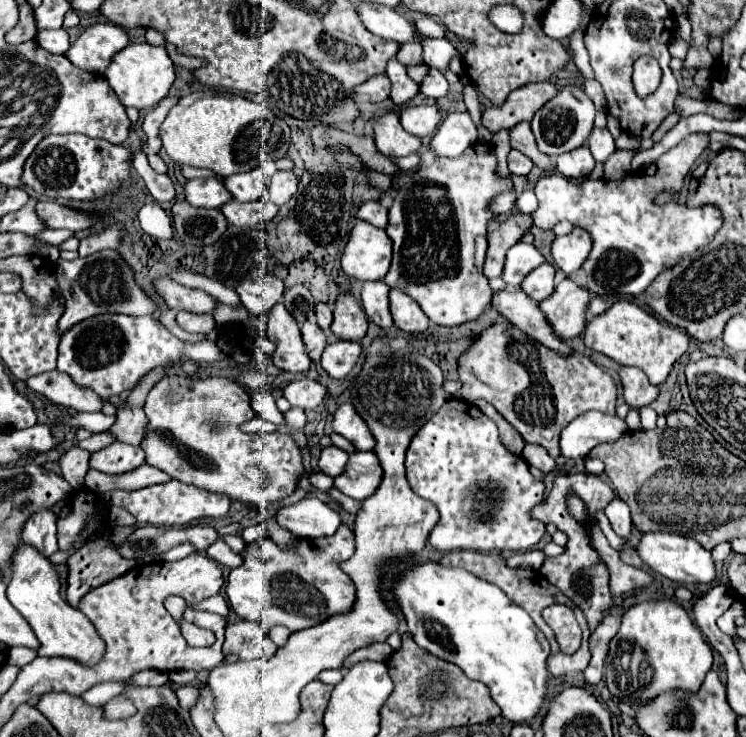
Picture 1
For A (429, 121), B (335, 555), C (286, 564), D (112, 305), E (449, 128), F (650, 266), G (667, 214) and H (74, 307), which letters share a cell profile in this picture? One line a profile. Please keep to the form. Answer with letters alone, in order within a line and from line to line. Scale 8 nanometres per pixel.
A
B C
D H
E
F G

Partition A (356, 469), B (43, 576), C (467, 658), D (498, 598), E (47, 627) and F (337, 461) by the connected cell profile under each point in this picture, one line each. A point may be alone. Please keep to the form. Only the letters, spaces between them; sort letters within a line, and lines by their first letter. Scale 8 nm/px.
A
B E
C D
F

